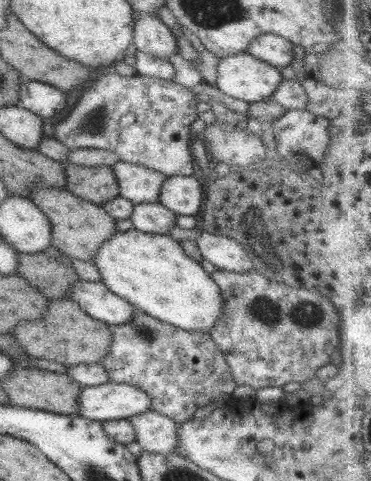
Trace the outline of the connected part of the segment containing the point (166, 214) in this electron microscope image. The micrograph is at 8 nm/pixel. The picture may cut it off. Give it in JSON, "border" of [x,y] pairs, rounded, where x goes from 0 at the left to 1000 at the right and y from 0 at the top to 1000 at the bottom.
{"border":[[[375,422],[361,426],[350,457],[361,478],[396,486],[456,486],[472,470],[474,445],[434,422]]]}

